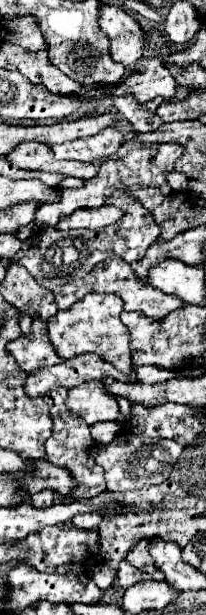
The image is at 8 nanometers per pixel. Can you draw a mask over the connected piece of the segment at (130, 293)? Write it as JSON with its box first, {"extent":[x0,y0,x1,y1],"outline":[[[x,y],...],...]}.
{"extent":[53,255,185,319],"outline":[[[113,255],[111,259],[107,261],[101,261],[93,267],[93,271],[89,275],[85,275],[83,279],[75,279],[75,281],[69,281],[65,283],[63,287],[57,287],[53,289],[53,295],[55,295],[55,301],[57,301],[57,307],[59,309],[67,309],[71,307],[77,299],[83,299],[87,293],[115,293],[123,299],[125,303],[125,311],[143,311],[145,315],[153,317],[153,319],[161,319],[165,317],[167,313],[183,307],[185,303],[173,295],[165,295],[163,291],[157,291],[155,287],[145,287],[143,281],[139,281],[131,269],[129,263],[125,263],[121,257]]]}

